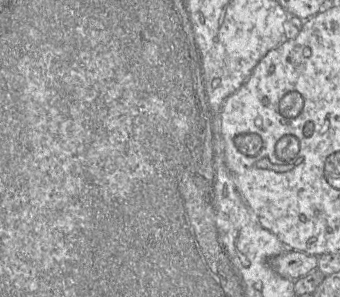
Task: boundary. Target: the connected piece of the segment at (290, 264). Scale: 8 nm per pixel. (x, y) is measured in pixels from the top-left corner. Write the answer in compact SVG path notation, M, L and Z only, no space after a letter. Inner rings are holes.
M285 250L268 260L268 265L280 276L297 280L300 277L317 270L318 256L296 250Z

